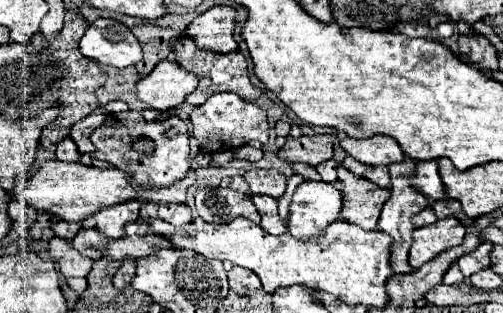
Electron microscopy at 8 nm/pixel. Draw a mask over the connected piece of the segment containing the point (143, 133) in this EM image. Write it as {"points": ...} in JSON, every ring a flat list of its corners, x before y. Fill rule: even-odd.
{"points":[[125,111,117,115,109,115,101,127,97,127,91,135,95,145,93,157,101,161,111,161,113,167,131,173,133,181,139,181,141,189,151,187,167,187,187,175,191,169,191,149,189,149,189,127,187,123,177,116,171,116,161,123,156,120,147,123,139,111],[151,139,155,141,155,149,151,153,139,153,133,149,135,141]]}

